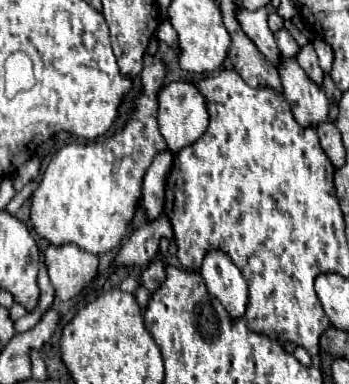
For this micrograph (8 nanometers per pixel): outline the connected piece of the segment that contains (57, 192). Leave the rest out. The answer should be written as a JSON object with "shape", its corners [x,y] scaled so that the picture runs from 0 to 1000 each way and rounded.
{"shape":[[[415,146],[404,240],[364,323],[301,370],[186,375],[140,422],[112,490],[89,510],[89,583],[146,635],[221,635],[261,661],[301,661],[341,641],[404,521],[410,458],[456,396],[479,391],[450,323],[450,250],[467,229],[479,172],[461,151]]]}

